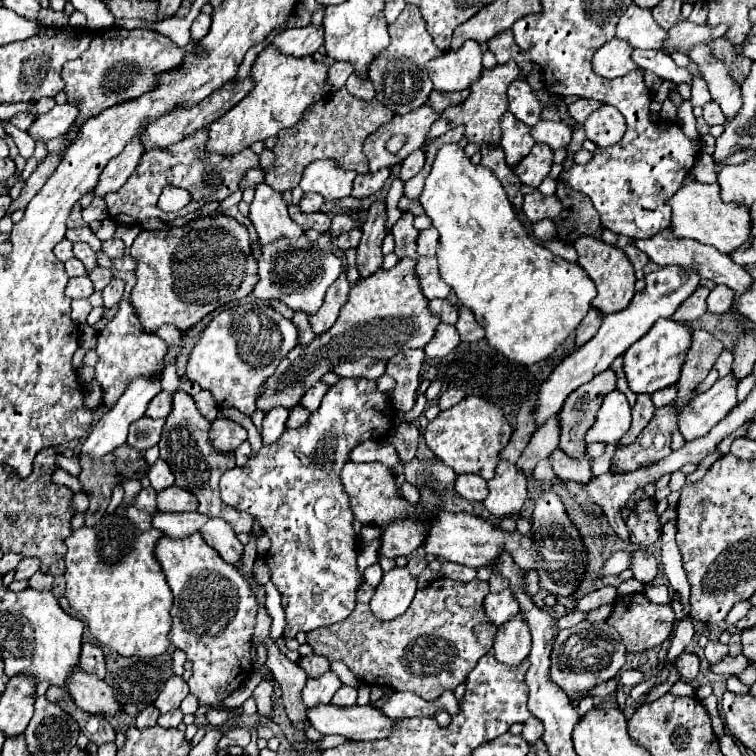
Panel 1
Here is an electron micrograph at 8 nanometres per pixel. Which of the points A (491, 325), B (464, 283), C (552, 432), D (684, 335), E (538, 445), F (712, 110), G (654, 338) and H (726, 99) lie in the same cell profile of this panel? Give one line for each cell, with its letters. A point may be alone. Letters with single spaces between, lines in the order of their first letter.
A B
C E
D G
F
H

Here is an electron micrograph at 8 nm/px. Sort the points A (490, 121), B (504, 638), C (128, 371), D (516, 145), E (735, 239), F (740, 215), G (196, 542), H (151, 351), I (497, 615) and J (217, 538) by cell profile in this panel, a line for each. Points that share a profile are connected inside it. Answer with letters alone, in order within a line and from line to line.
A
B
C H
D
E F
G
I
J

